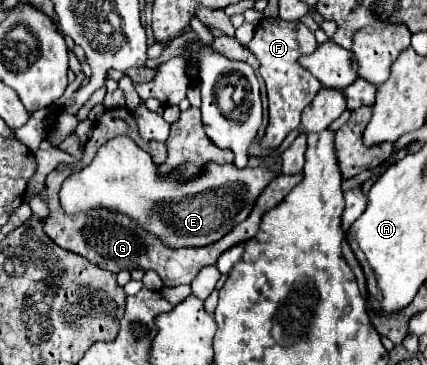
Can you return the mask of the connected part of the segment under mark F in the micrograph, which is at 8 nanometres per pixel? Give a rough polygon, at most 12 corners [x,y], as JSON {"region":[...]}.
{"region":[[263,18],[247,50],[269,96],[265,148],[299,128],[321,82],[297,62],[317,48],[301,20]]}

